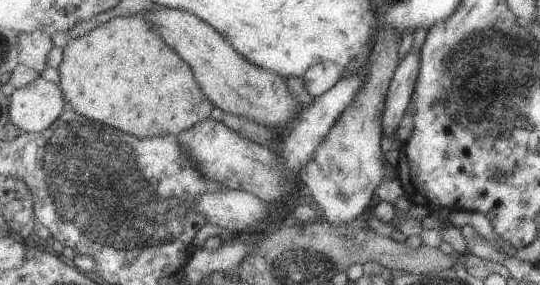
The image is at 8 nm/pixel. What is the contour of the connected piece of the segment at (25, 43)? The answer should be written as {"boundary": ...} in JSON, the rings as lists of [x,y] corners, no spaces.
{"boundary":[[[44,30],[34,33],[20,32],[23,49],[21,60],[28,67],[44,73],[50,65],[50,53],[56,48],[53,37]]]}

